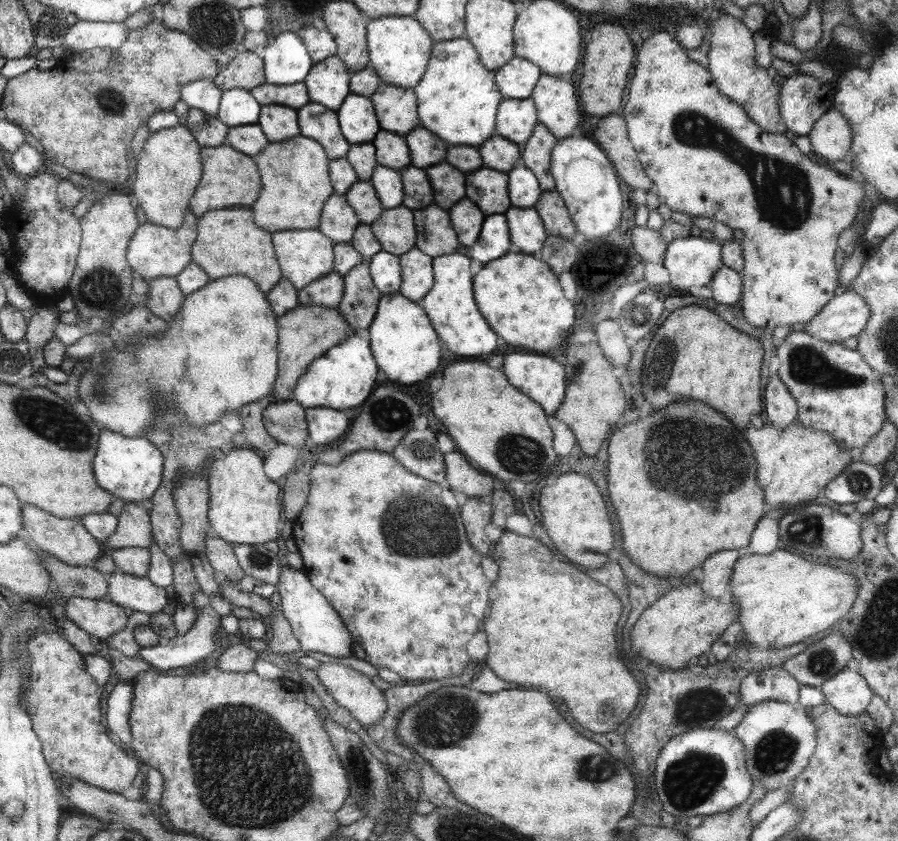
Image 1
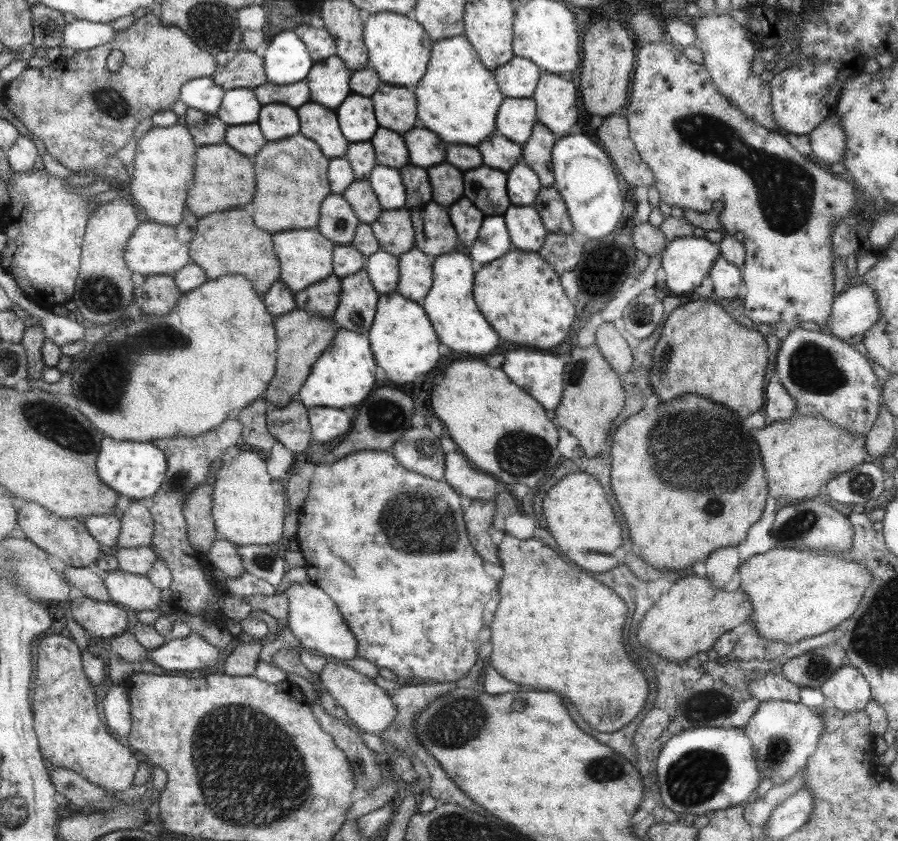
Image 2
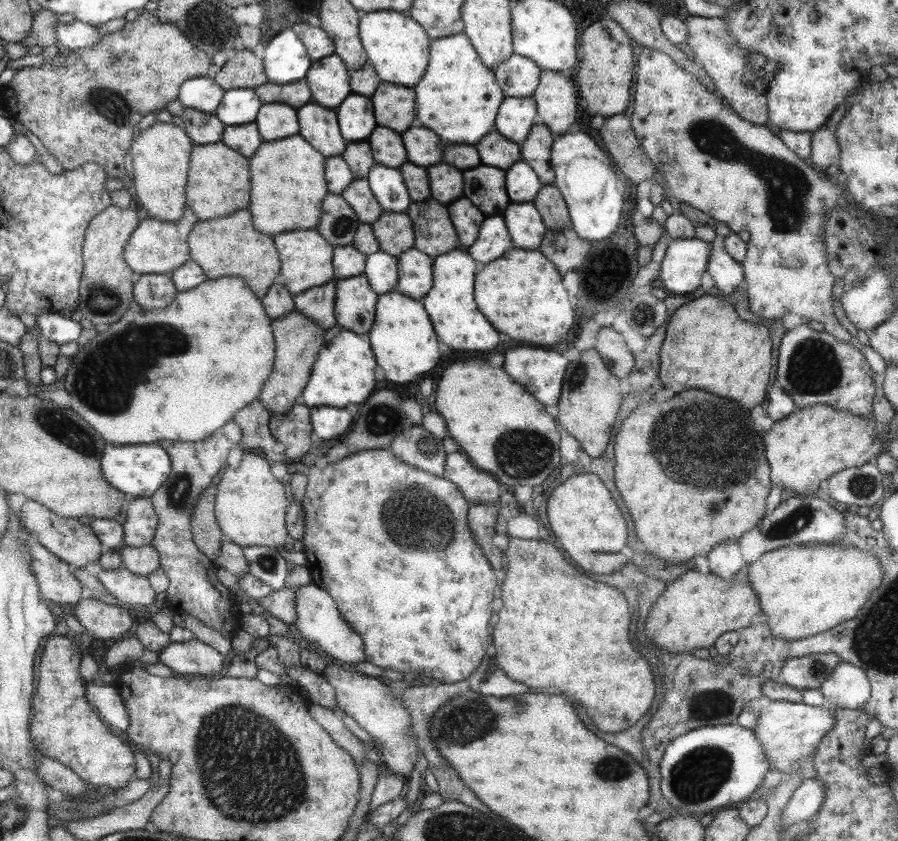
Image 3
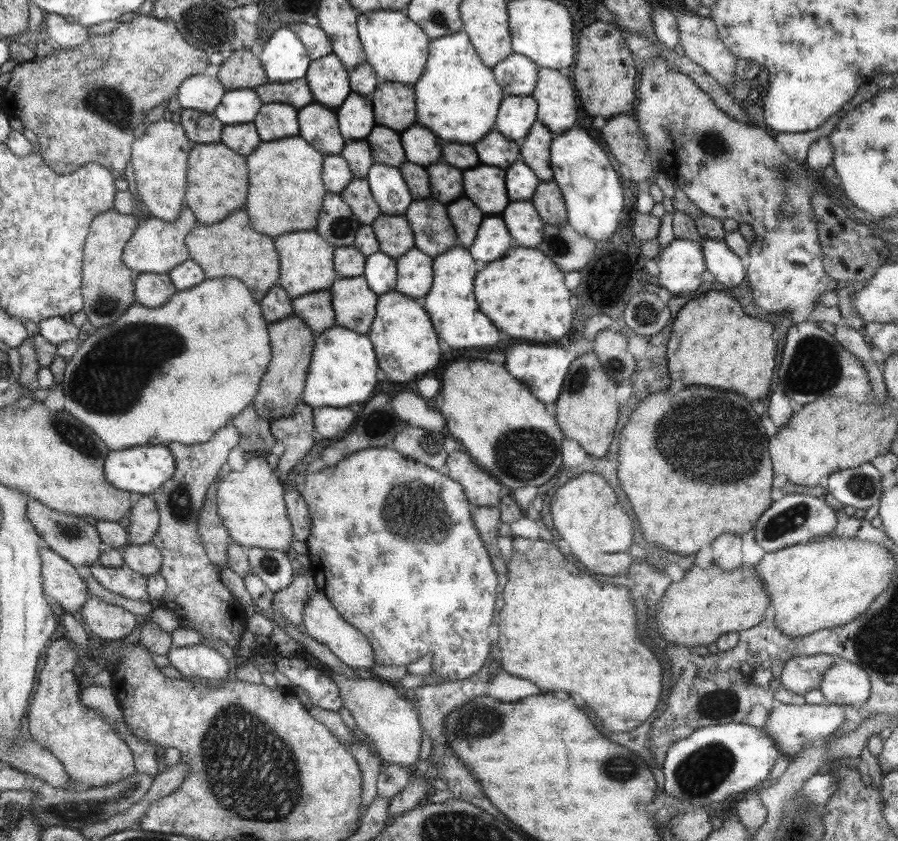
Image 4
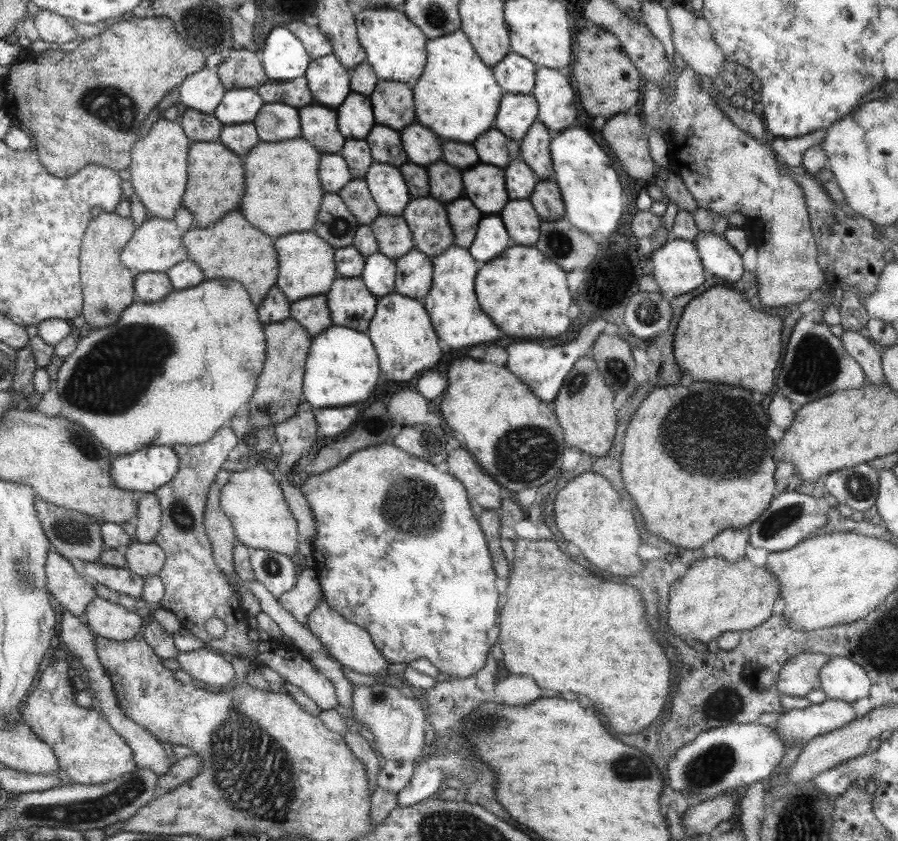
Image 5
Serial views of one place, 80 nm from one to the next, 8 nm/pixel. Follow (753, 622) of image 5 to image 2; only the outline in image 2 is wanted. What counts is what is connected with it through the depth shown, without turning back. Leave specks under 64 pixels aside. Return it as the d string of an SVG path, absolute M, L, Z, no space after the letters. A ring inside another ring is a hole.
M693 574L671 584L669 591L661 594L657 602L647 608L635 634L637 642L653 655L677 664L713 648L719 636L743 623L747 624L749 616L751 602L739 588L729 593L724 588L711 589L707 578Z

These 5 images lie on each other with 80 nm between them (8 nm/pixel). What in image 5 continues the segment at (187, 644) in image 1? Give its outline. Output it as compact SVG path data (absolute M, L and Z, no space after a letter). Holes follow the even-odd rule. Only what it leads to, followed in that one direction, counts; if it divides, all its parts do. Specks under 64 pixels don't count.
M211 648L181 652L174 659L177 661L178 668L185 671L192 679L218 687L232 684L234 672L231 663L225 661L220 652L213 651Z

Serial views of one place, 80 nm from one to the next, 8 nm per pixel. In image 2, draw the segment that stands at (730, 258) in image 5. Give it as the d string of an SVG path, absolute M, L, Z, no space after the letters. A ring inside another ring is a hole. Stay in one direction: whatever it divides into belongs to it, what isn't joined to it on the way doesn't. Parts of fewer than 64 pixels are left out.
M718 255L710 268L709 278L711 279L712 291L717 298L731 300L736 297L735 294L741 286L739 270L735 265L729 264L721 255Z

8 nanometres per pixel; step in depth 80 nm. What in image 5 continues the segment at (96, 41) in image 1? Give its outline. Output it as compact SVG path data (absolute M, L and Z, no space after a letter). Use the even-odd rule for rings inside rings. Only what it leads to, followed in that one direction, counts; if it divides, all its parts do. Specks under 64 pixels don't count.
M39 10L34 14L34 24L39 32L39 38L48 43L67 44L81 38L75 26L67 22L67 17L54 12Z

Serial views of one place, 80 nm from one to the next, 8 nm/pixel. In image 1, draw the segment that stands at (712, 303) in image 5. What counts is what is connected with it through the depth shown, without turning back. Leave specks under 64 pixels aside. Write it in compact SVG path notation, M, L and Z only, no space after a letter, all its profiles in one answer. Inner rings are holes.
M696 304L676 308L663 318L644 350L644 362L640 370L642 399L649 402L650 412L681 400L699 400L721 412L731 424L735 424L735 428L743 430L749 424L749 418L761 412L759 369L762 354L761 345L756 338L735 330L713 310Z

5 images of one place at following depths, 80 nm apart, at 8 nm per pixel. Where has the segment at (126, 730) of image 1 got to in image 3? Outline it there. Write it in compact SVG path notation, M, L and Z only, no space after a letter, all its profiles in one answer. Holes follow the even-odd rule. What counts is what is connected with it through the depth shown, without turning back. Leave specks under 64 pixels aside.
M89 683L87 687L90 703L103 716L103 719L115 727L117 731L125 732L129 727L129 718L125 712L123 697L115 683L97 686Z

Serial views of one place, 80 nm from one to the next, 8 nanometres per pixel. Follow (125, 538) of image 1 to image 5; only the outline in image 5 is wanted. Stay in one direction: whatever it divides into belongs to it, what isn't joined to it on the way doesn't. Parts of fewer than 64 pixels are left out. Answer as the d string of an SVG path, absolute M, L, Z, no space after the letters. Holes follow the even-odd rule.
M143 493L136 502L138 512L135 516L135 532L132 541L153 543L162 524L161 505L153 493Z

